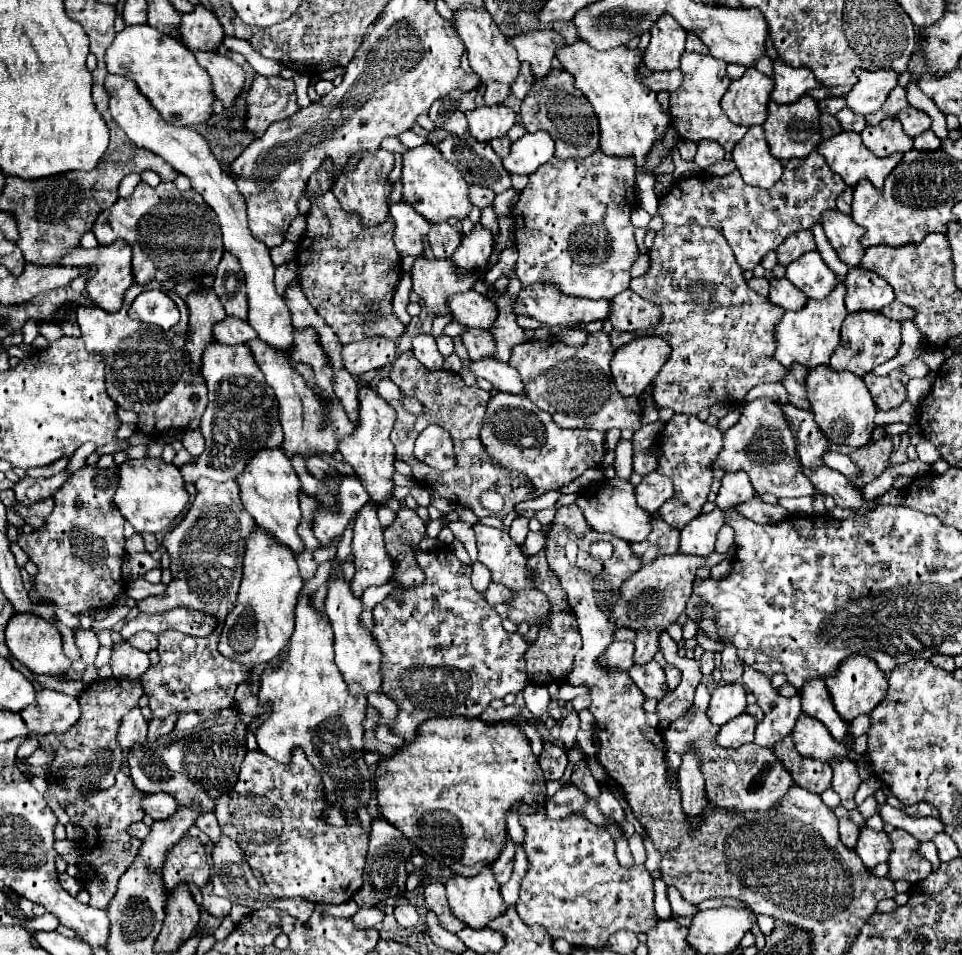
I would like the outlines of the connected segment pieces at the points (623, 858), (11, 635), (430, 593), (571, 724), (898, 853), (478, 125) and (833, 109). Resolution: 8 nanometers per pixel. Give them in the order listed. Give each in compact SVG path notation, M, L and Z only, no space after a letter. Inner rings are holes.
M625 837L621 841L617 841L615 845L617 845L617 853L619 853L619 863L625 863L625 867L631 867L633 857L631 857L631 851L629 851L629 845L627 845Z
M15 613L9 619L5 627L5 643L13 657L37 675L63 675L71 667L69 659L63 655L61 633L57 631L57 627L33 613Z
M449 545L435 551L415 553L419 569L425 573L425 585L397 587L385 601L373 609L375 617L375 643L383 655L381 659L381 693L397 703L397 717L391 729L403 737L413 739L419 723L431 717L479 717L493 699L503 699L507 693L519 693L527 685L525 651L533 645L527 643L519 631L505 631L501 615L477 593L471 585L471 565L463 565Z
M567 713L567 717L561 721L559 727L559 745L563 745L565 749L573 749L577 739L577 729L579 729L579 717L575 713Z
M895 829L889 833L889 839L893 841L893 851L889 857L889 879L897 881L897 879L905 879L911 883L917 883L921 879L925 879L931 873L931 863L921 857L919 849L919 841L909 835L907 831Z
M485 105L473 111L465 111L469 133L477 141L489 143L495 137L507 135L507 131L517 123L517 113L507 105Z
M829 97L829 99L823 99L819 101L819 107L823 113L831 113L835 115L837 111L841 111L845 107L845 99L843 97Z

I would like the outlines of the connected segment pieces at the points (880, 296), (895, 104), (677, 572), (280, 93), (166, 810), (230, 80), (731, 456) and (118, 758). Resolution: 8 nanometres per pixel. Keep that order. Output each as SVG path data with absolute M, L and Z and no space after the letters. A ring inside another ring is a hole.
M851 267L847 273L847 295L845 307L849 313L853 311L881 311L893 299L893 287L863 267Z
M895 87L891 93L889 93L889 99L885 101L885 107L881 107L881 111L873 113L873 115L867 115L867 125L877 125L881 123L883 119L889 119L889 117L897 117L899 111L907 109L909 107L909 101L905 97L905 89L903 87Z
M733 545L728 553L721 554L714 551L707 557L675 553L675 555L663 555L661 559L655 559L651 565L643 565L641 571L637 571L629 581L625 581L621 599L619 599L617 607L613 609L613 621L619 623L619 627L629 627L633 631L649 629L653 625L665 629L671 621L677 621L677 617L685 611L687 599L691 597L697 569L701 569L701 567L711 569L713 565L733 558L735 552L736 548Z
M255 75L245 103L247 117L243 123L243 131L245 135L251 135L255 139L261 137L271 123L283 121L299 111L295 83L293 79L283 77Z
M143 793L141 809L147 815L151 815L155 821L159 821L159 819L167 819L177 809L177 801L165 793Z
M193 51L193 55L197 63L205 67L211 75L215 97L221 99L225 107L231 107L245 83L243 69L235 61L219 55L217 51Z
M759 397L747 403L741 411L741 419L729 431L723 433L723 449L713 461L713 469L745 471L759 495L771 493L775 497L803 497L813 495L815 487L801 473L801 463L793 451L793 433L781 415L779 403Z
M101 679L83 689L83 695L79 697L83 717L65 733L53 733L45 735L41 739L43 749L55 749L57 757L51 761L47 769L47 781L51 785L51 795L57 797L61 807L65 807L65 799L73 799L77 791L85 791L85 787L109 787L115 779L115 771L121 769L123 751L115 741L117 727L121 723L121 717L125 711L137 705L137 701L145 695L145 687L141 679ZM53 771L65 771L63 783L71 789L69 793L61 791L57 783L53 783Z

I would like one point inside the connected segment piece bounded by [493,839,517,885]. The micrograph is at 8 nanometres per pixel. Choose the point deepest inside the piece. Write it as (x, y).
(502, 868)

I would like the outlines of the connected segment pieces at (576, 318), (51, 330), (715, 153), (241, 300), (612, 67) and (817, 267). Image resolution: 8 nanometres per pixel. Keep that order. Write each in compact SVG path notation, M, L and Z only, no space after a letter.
M537 283L535 287L523 287L513 303L513 311L515 315L525 315L525 317L533 317L545 325L575 325L575 323L587 323L593 319L607 319L609 315L609 301L607 299L597 299L597 301L589 301L589 299L579 299L579 297L569 297L565 293L561 293L561 289L557 289L557 285L553 283Z
M42 323L42 324L40 324L39 333L42 334L50 342L58 340L62 336L64 336L59 325L56 325L55 323Z
M703 139L697 143L697 153L695 153L695 165L701 169L709 169L711 165L715 165L717 161L721 161L725 157L725 149L717 143L717 141L709 141Z
M225 251L223 259L215 271L215 285L217 297L221 299L227 315L237 315L245 319L247 315L247 295L245 295L245 277L241 271L239 259Z
M577 39L573 45L557 49L557 59L563 69L575 77L575 87L589 99L599 119L599 145L607 155L633 155L637 169L643 165L651 145L665 133L671 119L661 111L657 97L643 85L643 75L637 67L643 63L641 49L629 49L625 45L609 51L597 51L585 39Z
M809 251L787 265L785 277L811 299L823 299L835 287L835 275L821 259L819 251Z

